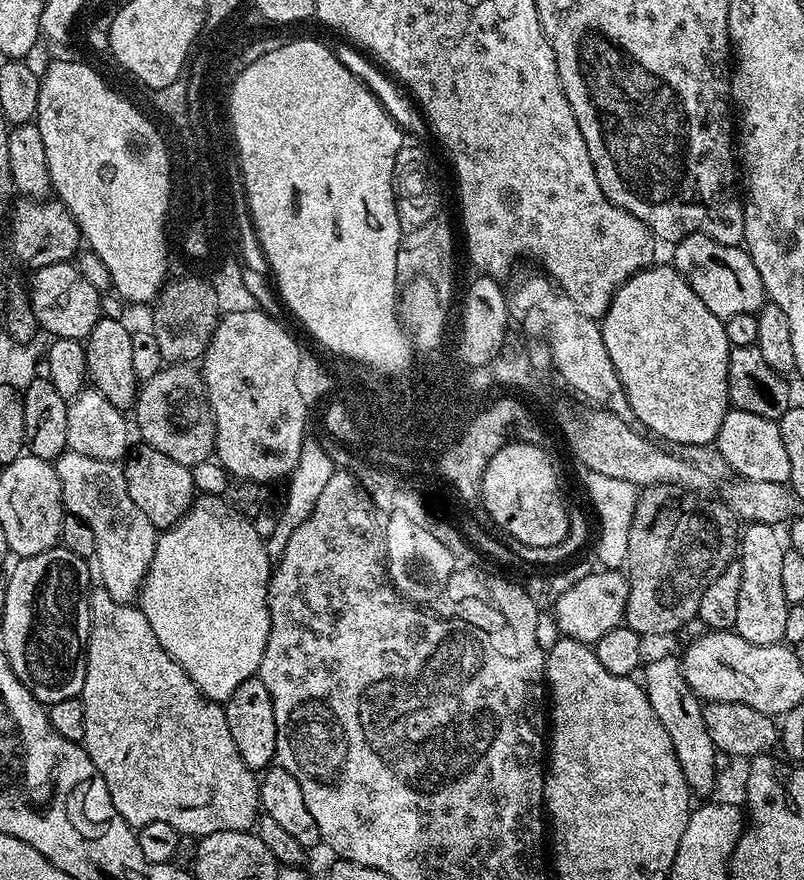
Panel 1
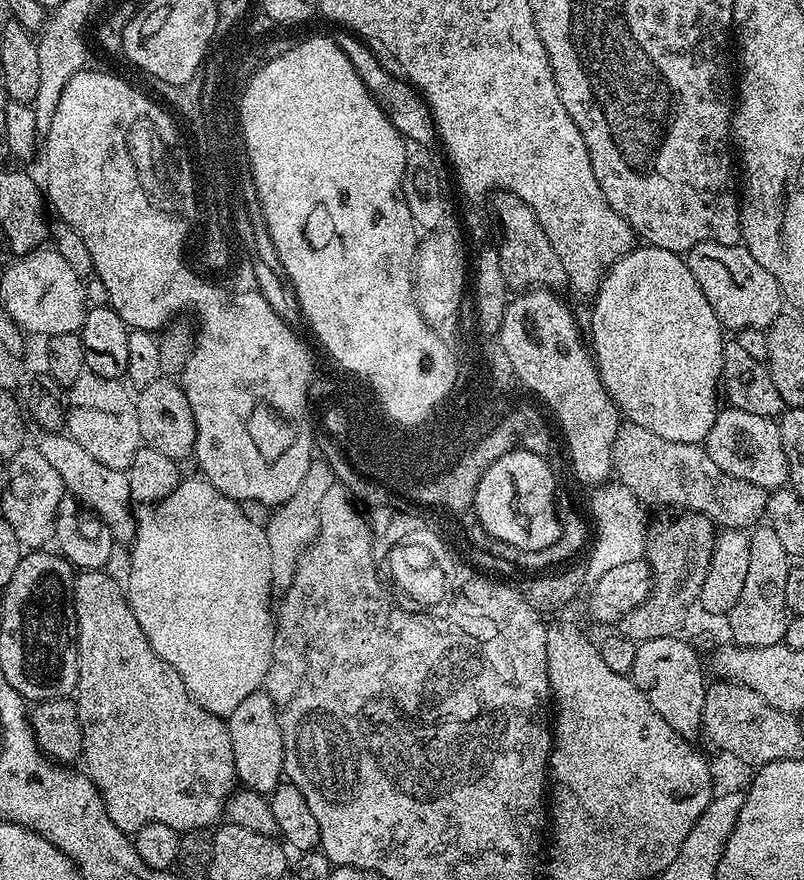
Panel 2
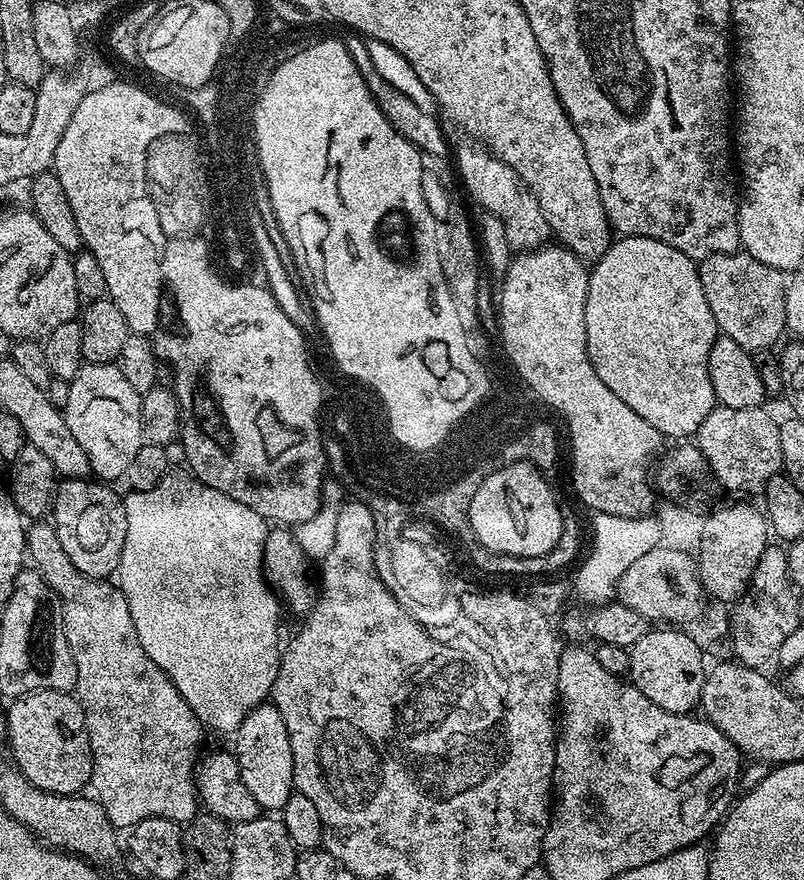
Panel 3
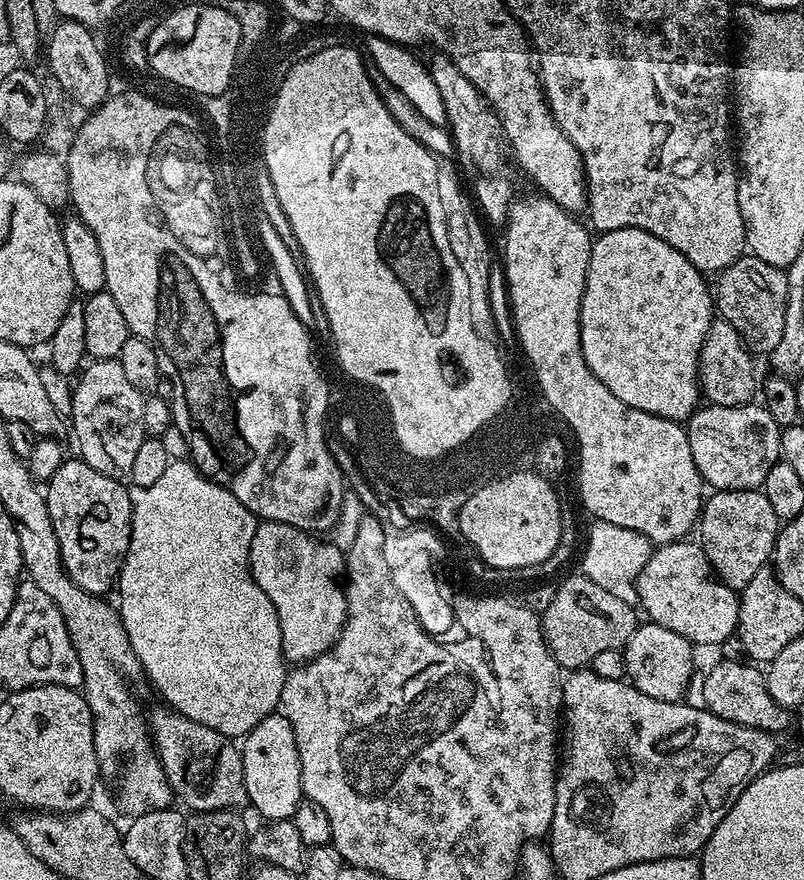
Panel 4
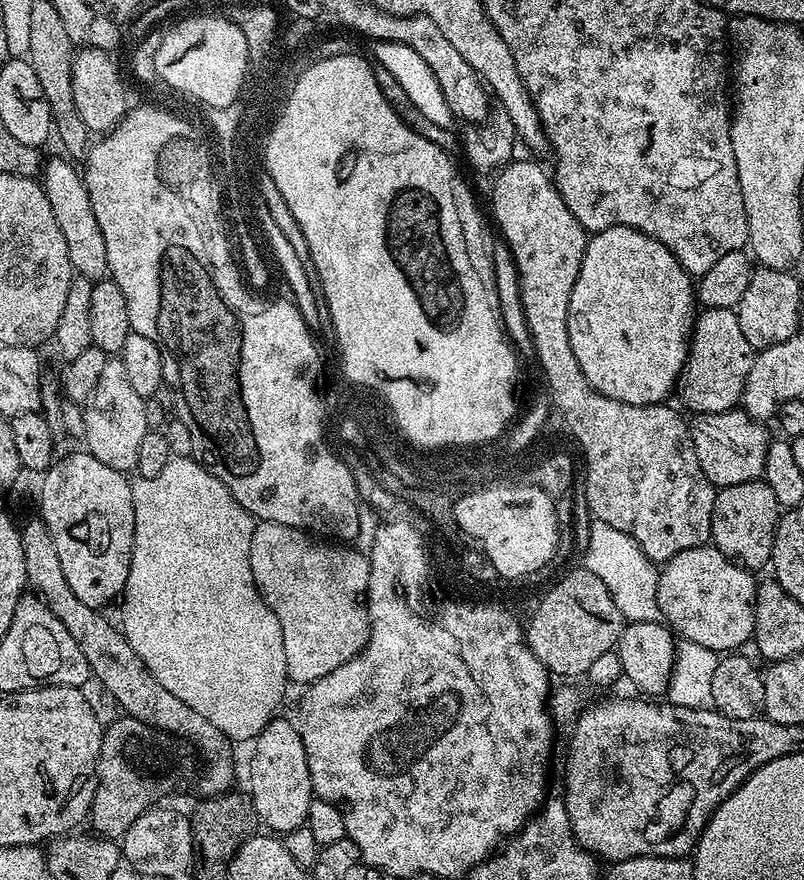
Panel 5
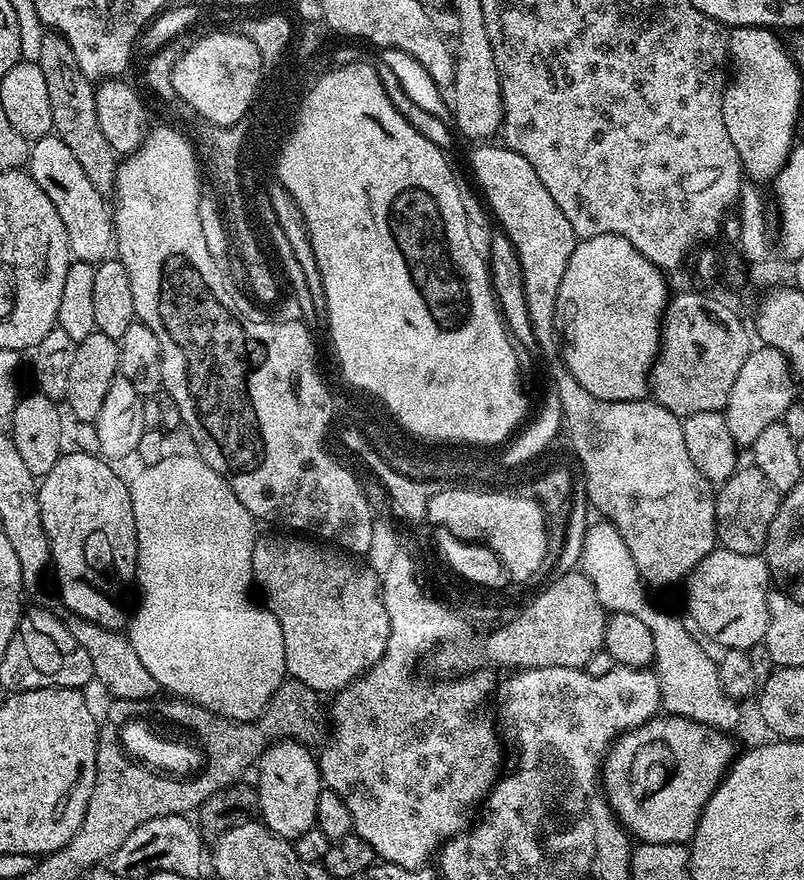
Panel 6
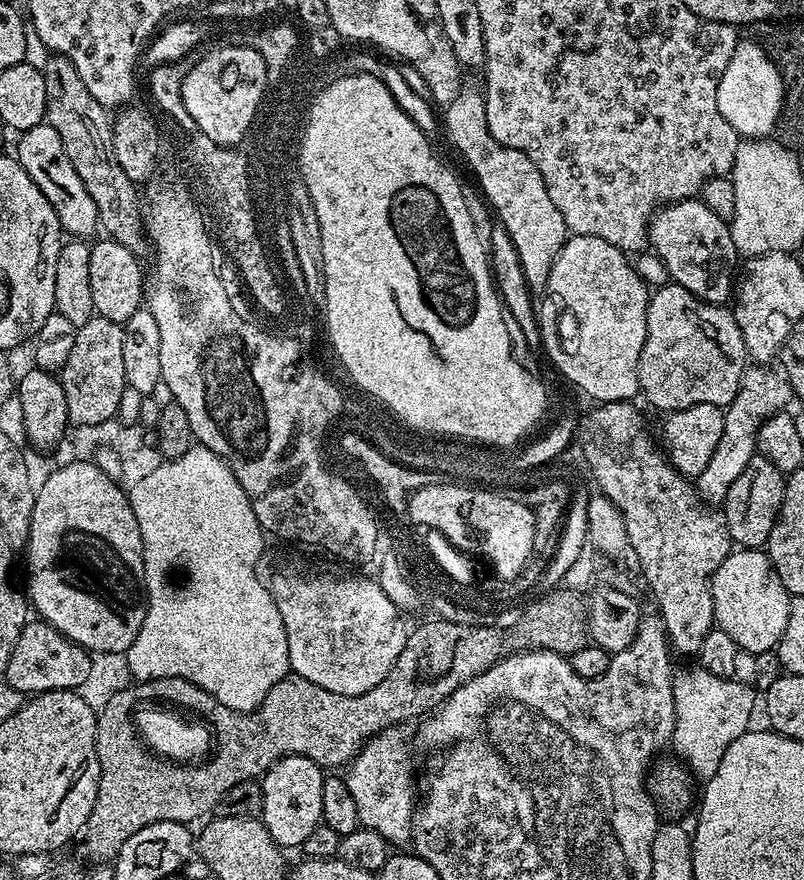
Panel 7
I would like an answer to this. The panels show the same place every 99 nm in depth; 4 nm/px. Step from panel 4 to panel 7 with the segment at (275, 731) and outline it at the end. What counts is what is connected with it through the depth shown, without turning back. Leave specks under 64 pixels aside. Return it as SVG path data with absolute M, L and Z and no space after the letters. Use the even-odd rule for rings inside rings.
M283 756L276 764L268 767L259 781L262 790L264 814L262 823L281 849L299 849L306 837L322 823L322 786L325 769L320 768L310 758Z

